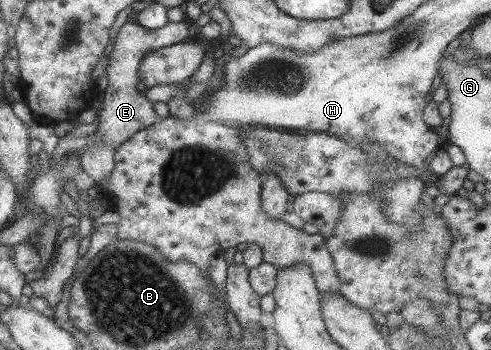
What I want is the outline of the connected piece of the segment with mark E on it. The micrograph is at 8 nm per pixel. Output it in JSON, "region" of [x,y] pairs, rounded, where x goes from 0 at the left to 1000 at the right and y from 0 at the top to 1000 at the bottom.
{"region":[[[259,57],[242,80],[238,103],[232,111],[232,137],[220,157],[216,189],[218,249],[212,257],[206,317],[202,317],[202,351],[187,380],[189,394],[198,394],[198,414],[185,414],[181,426],[169,426],[161,443],[161,469],[177,503],[183,503],[193,526],[206,531],[206,563],[212,566],[218,586],[218,549],[212,543],[214,500],[222,506],[226,483],[232,477],[232,440],[236,423],[257,403],[269,383],[275,383],[291,360],[316,351],[324,334],[312,317],[312,300],[275,254],[279,229],[279,189],[283,177],[308,143],[332,131],[350,131],[367,120],[381,120],[393,109],[381,74],[371,60],[356,66],[336,66],[320,83],[295,83],[275,57]]]}

